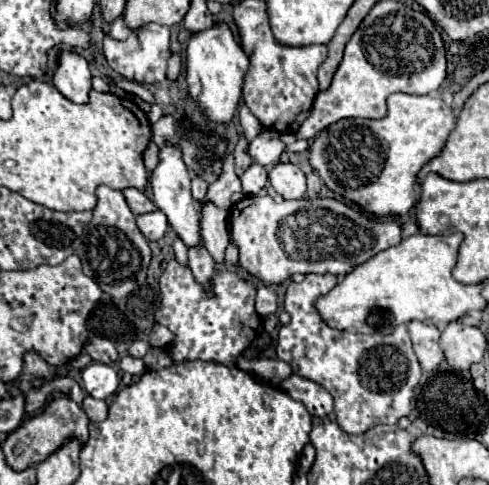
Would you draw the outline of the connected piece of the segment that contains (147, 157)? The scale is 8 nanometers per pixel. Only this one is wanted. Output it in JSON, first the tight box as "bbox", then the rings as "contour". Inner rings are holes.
{"bbox":[144,141,158,171],"contour":[[[150,141],[148,147],[146,147],[146,151],[144,151],[144,163],[146,163],[148,171],[152,171],[154,163],[158,163],[158,145],[154,141]]]}

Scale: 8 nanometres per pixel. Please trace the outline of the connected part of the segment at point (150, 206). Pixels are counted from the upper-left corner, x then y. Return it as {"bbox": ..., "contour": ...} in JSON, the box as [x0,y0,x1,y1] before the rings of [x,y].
{"bbox":[124,189,156,215],"contour":[[[126,189],[124,195],[126,195],[126,201],[128,201],[128,205],[130,205],[134,215],[156,211],[156,205],[146,197],[144,191],[140,191],[140,189]]]}

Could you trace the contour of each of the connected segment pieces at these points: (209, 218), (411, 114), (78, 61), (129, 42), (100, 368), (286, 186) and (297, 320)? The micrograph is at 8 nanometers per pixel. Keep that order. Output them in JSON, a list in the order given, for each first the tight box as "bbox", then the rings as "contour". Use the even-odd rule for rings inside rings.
[{"bbox":[200,201,230,263],"contour":[[[200,201],[200,233],[216,263],[224,261],[224,249],[230,239],[228,213],[230,207],[216,207],[212,201]]]},{"bbox":[310,93,456,215],"contour":[[[394,93],[388,97],[388,113],[382,119],[340,119],[338,123],[320,131],[310,147],[310,165],[322,181],[338,195],[358,203],[374,215],[406,215],[416,203],[416,175],[424,163],[440,153],[448,133],[454,129],[456,117],[452,109],[430,95]]]},{"bbox":[54,53,92,103],"contour":[[[62,53],[54,73],[54,87],[72,103],[88,103],[92,91],[92,73],[88,61],[78,53]]]},{"bbox":[104,23,170,85],"contour":[[[148,23],[136,31],[126,41],[116,41],[110,35],[104,37],[104,55],[108,65],[128,81],[142,85],[158,83],[166,79],[166,61],[170,57],[170,29],[158,23]]]},{"bbox":[82,363,120,399],"contour":[[[92,363],[82,371],[82,383],[94,399],[106,399],[116,393],[120,385],[120,375],[110,365]]]},{"bbox":[268,163,306,199],"contour":[[[276,163],[268,179],[274,191],[284,199],[302,199],[306,195],[306,177],[302,169],[292,163]]]},{"bbox":[276,275,422,433],"contour":[[[306,275],[302,283],[288,285],[284,297],[284,309],[290,313],[290,323],[282,325],[278,331],[278,347],[276,347],[278,359],[292,365],[292,371],[296,375],[300,373],[300,377],[322,385],[334,397],[336,419],[346,433],[362,433],[374,425],[396,425],[400,417],[406,417],[410,413],[410,399],[422,373],[410,343],[408,327],[398,325],[390,335],[380,335],[380,333],[360,335],[328,327],[316,309],[316,301],[328,295],[338,285],[338,281],[340,279],[336,275]]]}]

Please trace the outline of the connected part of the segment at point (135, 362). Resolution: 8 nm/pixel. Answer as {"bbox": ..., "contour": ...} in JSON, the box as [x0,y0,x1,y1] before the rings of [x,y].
{"bbox":[120,356,146,375],"contour":[[[125,356],[120,360],[120,368],[124,372],[128,372],[132,375],[141,375],[146,371],[146,365],[143,359],[136,359],[132,356]]]}

